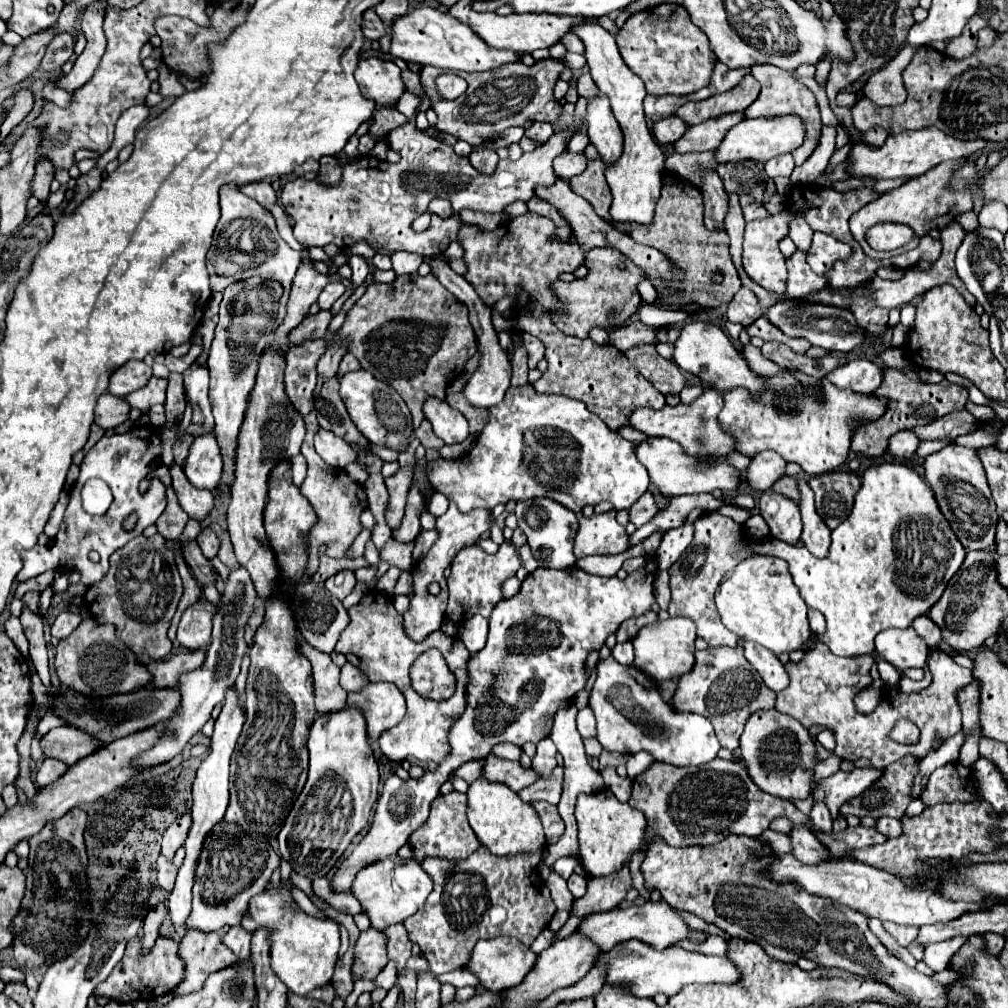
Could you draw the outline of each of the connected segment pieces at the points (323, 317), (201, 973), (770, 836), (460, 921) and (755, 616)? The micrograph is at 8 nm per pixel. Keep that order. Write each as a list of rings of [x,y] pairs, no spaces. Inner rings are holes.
[[[331,309],[329,311],[319,311],[317,315],[311,315],[311,317],[305,317],[305,321],[291,331],[289,335],[289,341],[291,345],[299,343],[299,341],[307,341],[307,339],[315,339],[315,337],[323,337],[329,323],[333,319],[333,313]]]
[[[187,931],[179,947],[179,957],[185,963],[185,981],[173,991],[173,995],[187,995],[199,991],[209,973],[235,965],[239,961],[231,949],[221,945],[219,933],[199,931]]]
[[[767,829],[765,833],[759,835],[759,839],[769,841],[769,845],[773,847],[773,851],[775,851],[777,855],[781,855],[781,853],[789,853],[789,851],[791,851],[791,837],[783,835],[783,833],[775,833],[775,831]]]
[[[483,845],[469,855],[465,861],[449,863],[437,857],[427,857],[421,867],[431,875],[435,887],[431,895],[427,897],[425,905],[409,919],[405,919],[405,929],[409,933],[409,939],[421,947],[421,955],[427,959],[429,969],[437,975],[453,971],[457,967],[463,967],[465,961],[469,961],[469,951],[473,951],[473,945],[479,939],[493,939],[499,935],[509,935],[519,939],[523,945],[531,945],[535,937],[549,927],[549,921],[555,915],[555,905],[549,895],[549,889],[543,879],[537,875],[537,865],[541,863],[541,853],[517,853],[517,857],[493,857],[489,849]],[[499,907],[505,911],[505,919],[493,921],[491,911]]]
[[[753,555],[741,561],[715,593],[715,603],[723,625],[741,639],[755,641],[775,655],[797,651],[811,637],[807,621],[807,605],[797,593],[789,567],[783,559]]]

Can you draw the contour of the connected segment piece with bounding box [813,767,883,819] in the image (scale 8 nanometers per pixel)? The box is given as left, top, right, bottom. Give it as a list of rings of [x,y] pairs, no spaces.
[[[875,767],[853,769],[849,773],[839,771],[839,773],[827,777],[821,785],[815,787],[813,799],[825,801],[829,811],[831,811],[831,817],[835,819],[837,813],[839,813],[839,807],[847,799],[853,799],[853,797],[861,795],[865,789],[869,789],[869,785],[879,781],[881,773],[883,773],[883,769],[875,769]]]

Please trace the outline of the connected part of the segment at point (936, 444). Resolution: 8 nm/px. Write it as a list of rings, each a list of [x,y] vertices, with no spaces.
[[[925,441],[923,445],[919,445],[919,449],[917,449],[917,455],[919,455],[919,457],[927,457],[927,455],[931,455],[931,453],[939,451],[941,447],[949,445],[949,443],[951,443],[951,441]]]

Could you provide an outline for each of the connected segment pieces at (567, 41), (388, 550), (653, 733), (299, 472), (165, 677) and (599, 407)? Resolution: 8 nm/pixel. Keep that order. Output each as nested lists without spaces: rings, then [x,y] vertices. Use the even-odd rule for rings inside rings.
[[[569,33],[567,37],[563,37],[561,43],[563,43],[563,45],[567,47],[567,51],[571,51],[571,53],[579,53],[579,55],[585,53],[585,45],[583,45],[583,41],[581,41],[575,33]]]
[[[389,539],[383,549],[379,551],[379,561],[385,561],[401,571],[409,571],[411,569],[411,551],[413,551],[413,543],[395,543],[393,539]]]
[[[613,657],[597,667],[597,679],[591,689],[589,707],[597,717],[597,741],[607,751],[639,753],[647,751],[655,761],[685,767],[709,763],[721,749],[713,725],[695,713],[677,713],[663,699],[657,685],[637,667],[619,665]]]
[[[295,455],[289,459],[291,463],[291,477],[293,477],[293,483],[299,487],[305,479],[305,471],[307,471],[307,463],[305,463],[305,457],[303,455]]]
[[[207,647],[205,649],[197,649],[197,651],[177,653],[177,655],[173,655],[171,659],[167,659],[163,663],[151,661],[147,665],[147,669],[155,677],[153,687],[177,687],[179,675],[185,673],[185,671],[197,669],[205,661],[205,653],[207,653]]]
[[[515,317],[513,327],[523,333],[535,335],[545,345],[545,359],[549,369],[543,377],[533,383],[539,393],[557,393],[573,399],[581,399],[599,419],[607,423],[611,431],[619,431],[629,425],[629,413],[639,407],[661,409],[665,405],[663,393],[659,393],[625,357],[625,353],[617,351],[613,345],[595,345],[591,339],[569,337],[561,333],[551,317]]]

